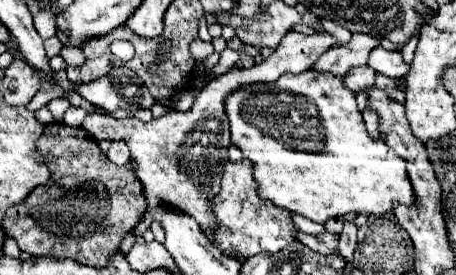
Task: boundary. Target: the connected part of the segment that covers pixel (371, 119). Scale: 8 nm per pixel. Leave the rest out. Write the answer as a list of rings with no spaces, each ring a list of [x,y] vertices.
[[[366,107],[366,109],[363,112],[363,119],[370,137],[372,139],[378,139],[380,137],[379,131],[380,119],[377,113],[374,110],[370,109],[369,107]]]

